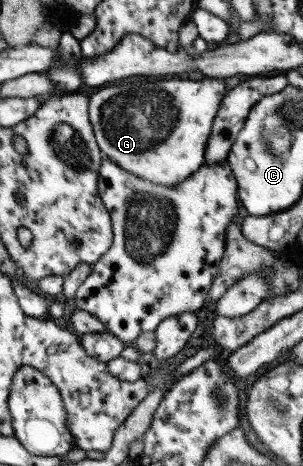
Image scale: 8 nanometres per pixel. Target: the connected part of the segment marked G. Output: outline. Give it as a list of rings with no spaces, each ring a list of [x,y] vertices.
[[[161,79],[139,85],[101,87],[89,98],[89,118],[103,157],[139,179],[173,187],[205,163],[205,147],[225,97],[224,79]]]

